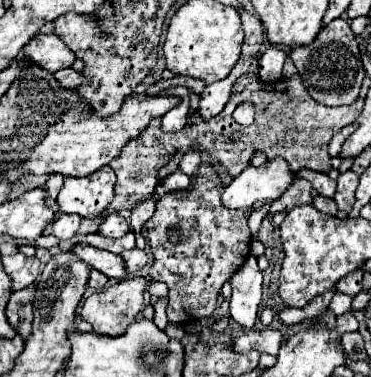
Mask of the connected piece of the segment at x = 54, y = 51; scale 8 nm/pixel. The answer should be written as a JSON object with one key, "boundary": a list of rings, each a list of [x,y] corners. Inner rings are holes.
{"boundary":[[[38,34],[34,36],[24,48],[22,54],[34,62],[46,68],[48,72],[56,72],[60,68],[70,68],[74,64],[74,52],[62,44],[60,36],[54,34]]]}

